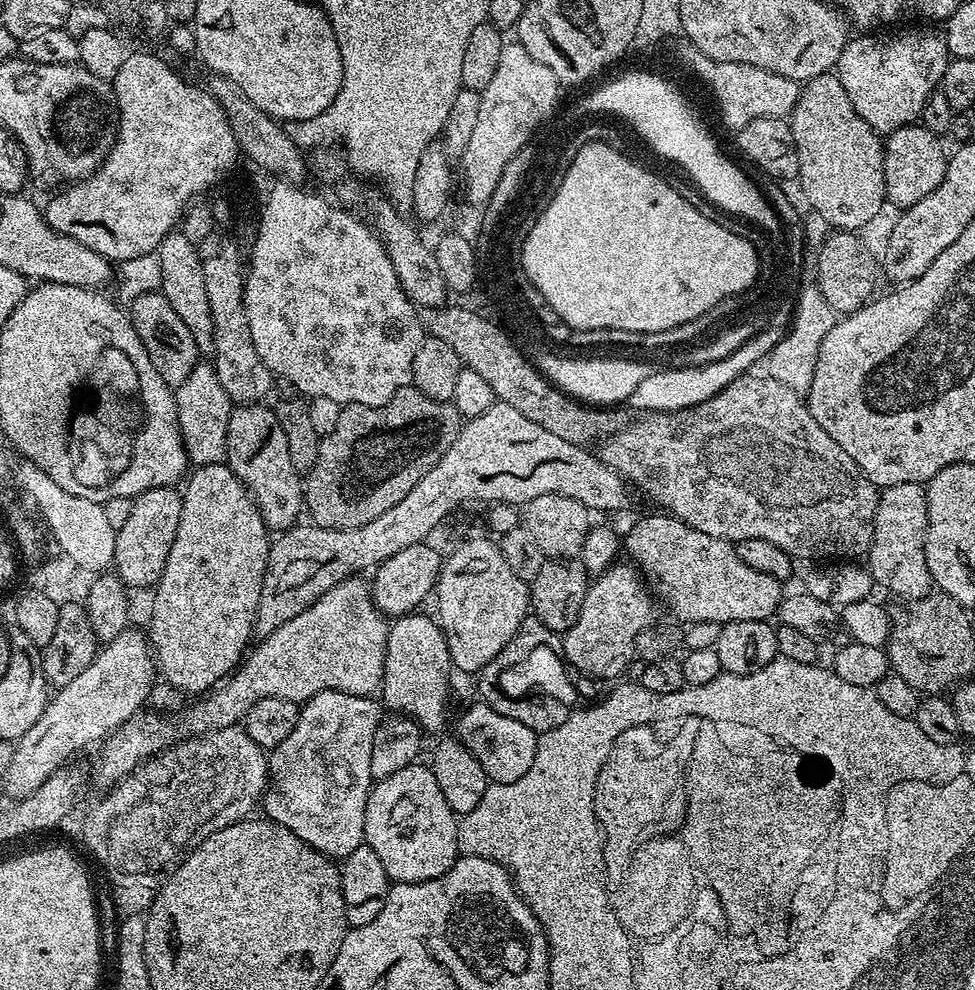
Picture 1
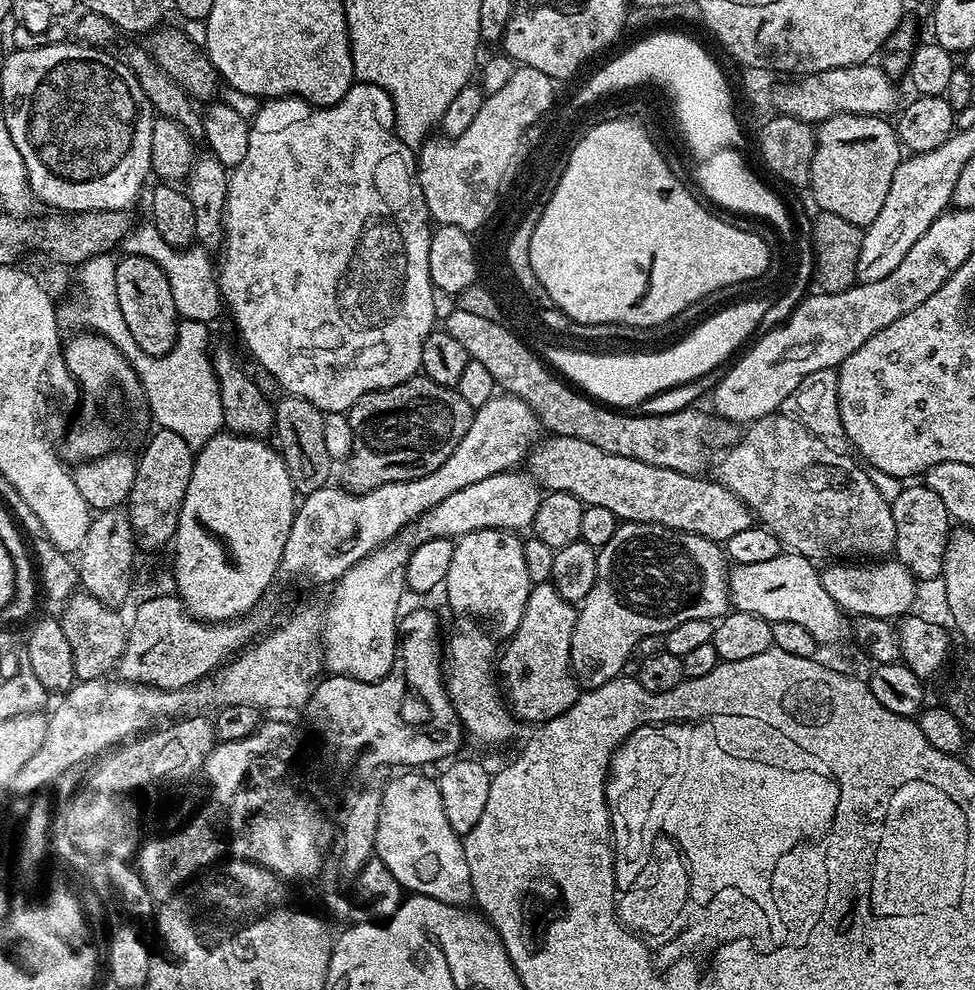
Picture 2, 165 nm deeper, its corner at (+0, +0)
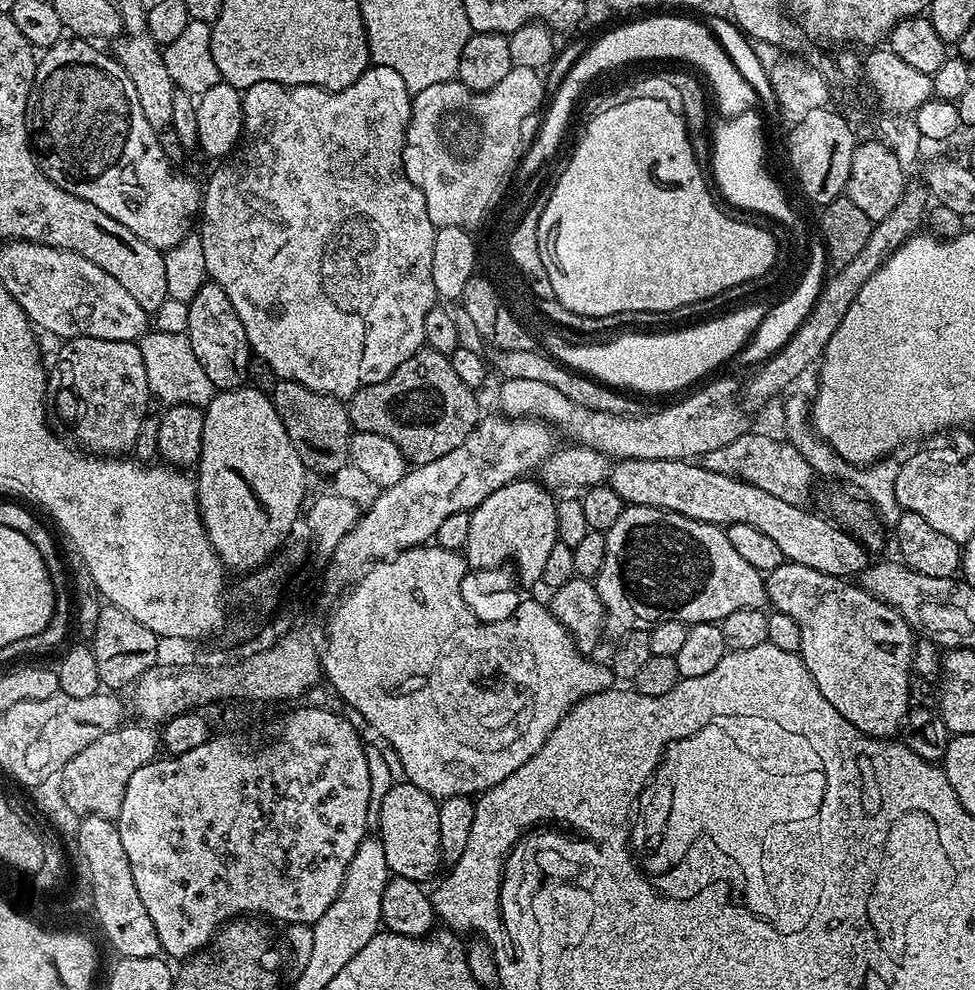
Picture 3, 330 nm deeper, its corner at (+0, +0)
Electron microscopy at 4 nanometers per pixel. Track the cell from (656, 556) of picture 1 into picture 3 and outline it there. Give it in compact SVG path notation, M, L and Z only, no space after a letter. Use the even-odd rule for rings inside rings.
M785 562L779 564L774 571L767 573L768 604L775 611L790 614L794 622L798 622L798 630L802 630L802 646L798 653L806 670L818 682L818 690L822 690L822 698L850 722L859 732L877 738L892 738L901 731L910 707L910 689L914 673L912 673L912 639L914 633L902 618L902 614L891 608L886 602L874 598L861 588L859 583L848 578L837 578L830 574L822 574L818 570L810 570L810 566L802 566Z

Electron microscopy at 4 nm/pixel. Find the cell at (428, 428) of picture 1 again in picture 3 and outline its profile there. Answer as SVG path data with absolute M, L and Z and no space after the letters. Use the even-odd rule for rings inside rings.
M425 346L406 358L390 378L358 389L347 401L348 416L355 431L382 434L382 438L394 442L405 460L413 465L425 464L462 446L476 429L482 419L476 396L474 389L454 374L449 357Z

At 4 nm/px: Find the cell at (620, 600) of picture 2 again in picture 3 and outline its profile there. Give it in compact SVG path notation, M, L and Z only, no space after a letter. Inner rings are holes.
M630 504L621 507L614 526L608 528L604 537L606 554L594 583L604 607L607 627L619 634L648 632L656 624L671 620L689 626L719 622L726 618L726 614L734 614L734 610L764 608L768 604L765 573L750 566L750 562L730 546L730 538L721 525L698 522L654 506Z

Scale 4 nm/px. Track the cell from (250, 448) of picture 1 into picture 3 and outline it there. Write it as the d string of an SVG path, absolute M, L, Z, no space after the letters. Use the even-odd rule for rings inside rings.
M206 282L194 298L187 301L188 329L186 335L194 350L194 358L202 362L202 370L210 377L213 389L245 387L248 376L248 363L254 360L252 348L248 345L246 330L242 321L230 306L230 298L226 298L226 290L222 286Z

